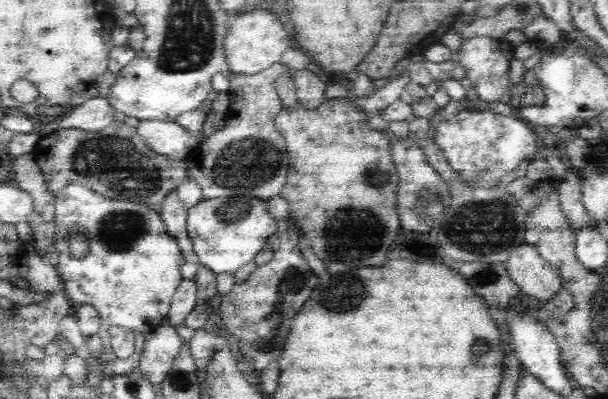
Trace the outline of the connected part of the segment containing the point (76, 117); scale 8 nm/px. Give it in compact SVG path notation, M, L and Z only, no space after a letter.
M104 96L95 97L68 108L57 118L58 130L80 130L85 133L95 133L105 130L113 120L113 111Z

